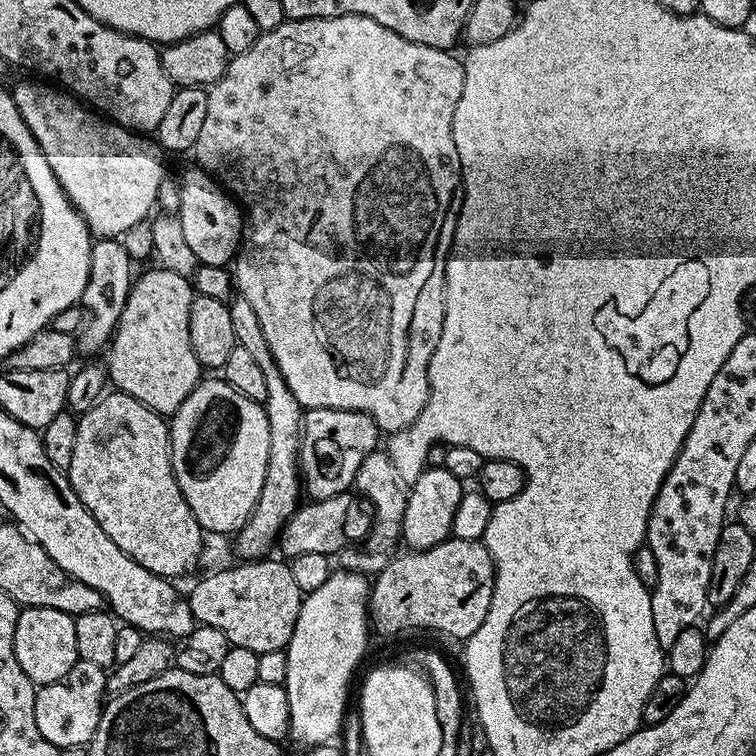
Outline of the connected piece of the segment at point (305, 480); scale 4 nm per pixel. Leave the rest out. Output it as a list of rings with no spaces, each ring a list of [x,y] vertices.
[[[309,408],[303,413],[300,425],[300,475],[302,488],[309,492],[312,500],[325,500],[337,496],[339,492],[347,492],[355,485],[358,466],[366,462],[371,452],[377,451],[379,440],[382,440],[380,427],[361,412],[354,410],[334,410],[333,408]]]

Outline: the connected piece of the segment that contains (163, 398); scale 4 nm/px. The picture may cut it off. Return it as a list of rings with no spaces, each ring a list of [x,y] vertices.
[[[152,266],[149,272],[144,272],[141,276],[139,273],[133,279],[126,306],[106,348],[109,381],[119,391],[138,398],[138,402],[165,418],[171,417],[172,413],[178,410],[178,406],[186,402],[190,390],[194,390],[194,386],[202,379],[202,369],[194,354],[194,346],[190,346],[190,306],[193,295],[192,282],[187,276],[174,274],[171,270],[159,266]]]

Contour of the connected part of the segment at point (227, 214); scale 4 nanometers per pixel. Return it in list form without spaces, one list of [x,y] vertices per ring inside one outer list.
[[[191,166],[179,177],[181,206],[178,213],[186,246],[200,264],[223,268],[235,261],[246,235],[246,216],[239,203],[221,188],[203,168]]]

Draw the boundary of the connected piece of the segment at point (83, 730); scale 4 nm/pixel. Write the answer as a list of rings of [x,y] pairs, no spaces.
[[[77,659],[64,677],[53,684],[37,687],[34,702],[34,722],[42,730],[42,738],[62,749],[79,744],[87,745],[94,730],[98,730],[101,711],[106,703],[106,672],[94,662]]]

